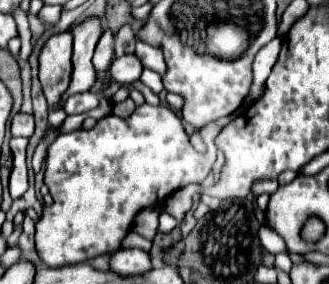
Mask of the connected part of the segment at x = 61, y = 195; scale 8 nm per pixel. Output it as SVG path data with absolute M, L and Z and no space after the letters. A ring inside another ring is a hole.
M143 104L143 106L137 106L135 112L129 116L129 118L121 118L121 116L115 116L115 114L109 114L105 118L101 118L91 130L75 130L75 132L69 132L69 134L59 134L57 140L49 146L49 154L47 154L47 162L45 162L45 184L53 196L53 204L51 206L45 206L43 208L43 216L39 218L37 226L35 226L35 248L37 248L37 254L41 258L43 264L47 264L49 268L59 268L59 266L69 266L69 264L75 264L75 262L87 262L89 258L95 258L99 254L107 254L107 252L115 252L121 244L121 240L125 238L125 234L131 230L131 222L135 218L135 214L143 208L149 208L149 206L157 206L161 200L165 200L167 196L171 196L175 190L181 190L185 188L187 184L201 184L207 174L211 172L213 164L215 164L215 154L217 154L217 146L215 146L215 136L219 134L219 130L223 126L227 126L229 120L227 118L219 118L217 124L207 124L201 128L201 138L207 146L207 150L201 154L193 148L191 144L191 138L189 134L185 132L183 128L183 122L181 118L169 108L169 106L149 106L149 104Z

